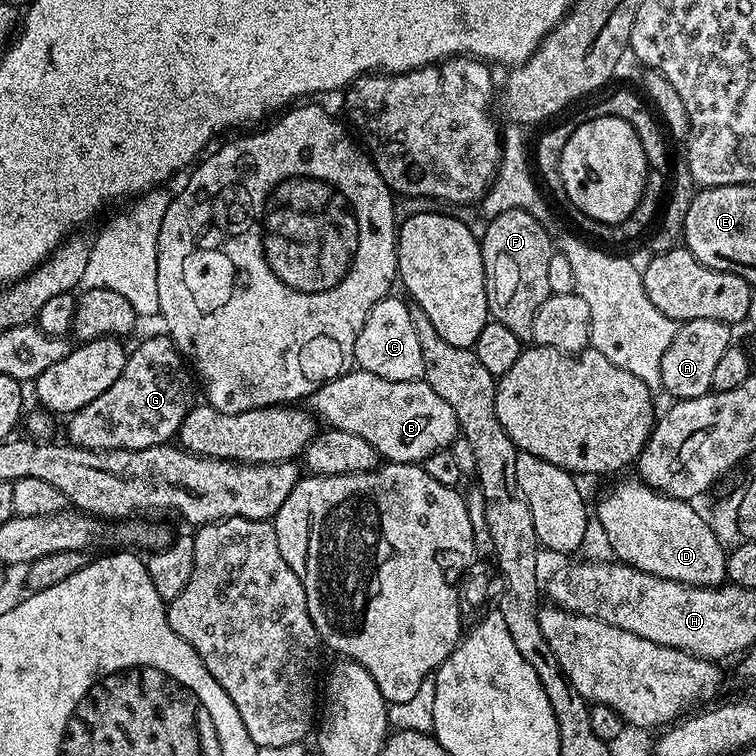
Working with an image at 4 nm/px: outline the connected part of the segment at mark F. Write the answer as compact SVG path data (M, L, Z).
M506 210L487 223L480 240L480 253L491 319L514 330L516 336L531 337L534 314L538 314L538 306L552 295L546 265L554 251L554 240L548 237L542 221L526 210Z

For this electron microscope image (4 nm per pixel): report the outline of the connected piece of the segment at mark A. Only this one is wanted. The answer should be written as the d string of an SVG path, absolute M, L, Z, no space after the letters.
M710 318L683 321L674 334L674 342L670 342L670 346L666 346L666 354L662 354L660 388L676 400L705 396L711 389L716 363L722 359L728 345L733 343L732 332L729 325Z

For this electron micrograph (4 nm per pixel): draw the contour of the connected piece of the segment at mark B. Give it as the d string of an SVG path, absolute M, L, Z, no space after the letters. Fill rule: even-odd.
M349 370L344 376L322 385L311 397L310 404L315 415L327 427L350 430L358 434L358 438L366 438L366 442L370 442L370 446L374 446L374 450L379 452L385 461L394 464L420 464L430 454L451 449L452 442L458 435L450 402L446 402L446 398L438 398L438 394L434 394L434 390L424 379L390 382L386 378L378 378L378 374Z

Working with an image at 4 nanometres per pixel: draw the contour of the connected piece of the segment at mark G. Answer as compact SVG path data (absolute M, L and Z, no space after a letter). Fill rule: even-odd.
M167 334L159 335L146 337L136 349L128 352L128 361L122 374L118 374L118 382L114 382L106 394L94 398L94 402L86 402L86 406L67 417L67 443L86 450L142 450L167 444L179 433L186 414L194 407L194 376L185 357L173 346L170 337Z

